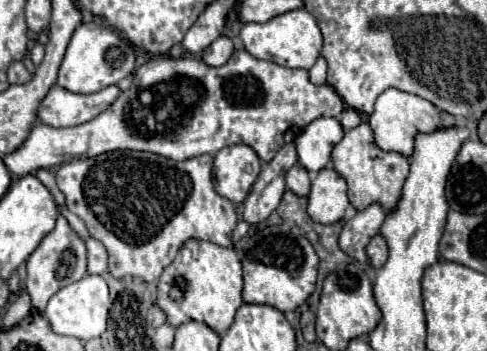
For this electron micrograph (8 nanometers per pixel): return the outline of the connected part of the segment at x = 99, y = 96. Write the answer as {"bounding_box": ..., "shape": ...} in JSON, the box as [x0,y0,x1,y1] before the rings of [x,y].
{"bounding_box":[38,85,118,127],"shape":[[[54,85],[38,105],[38,121],[52,127],[82,125],[102,113],[118,93],[118,85],[110,85],[92,95],[76,95]]]}

